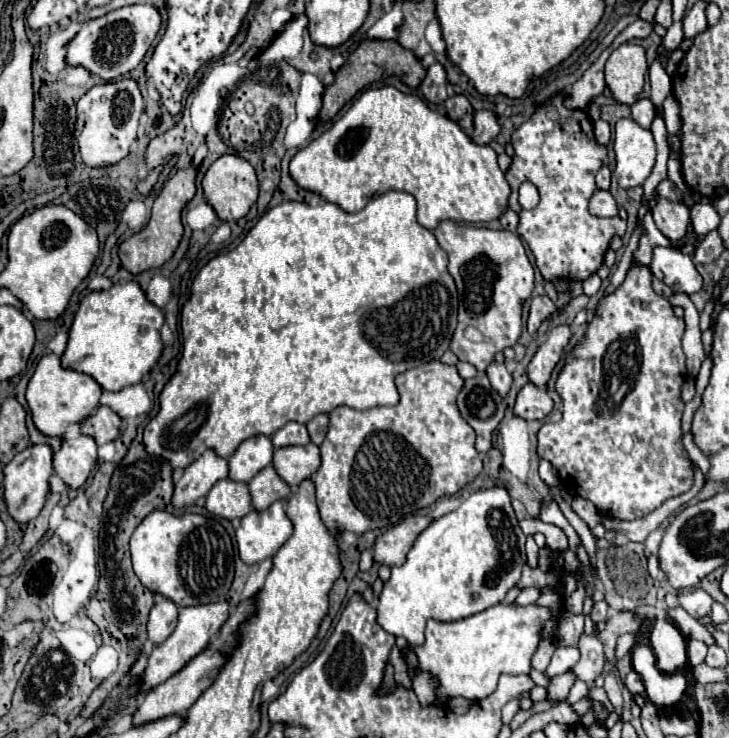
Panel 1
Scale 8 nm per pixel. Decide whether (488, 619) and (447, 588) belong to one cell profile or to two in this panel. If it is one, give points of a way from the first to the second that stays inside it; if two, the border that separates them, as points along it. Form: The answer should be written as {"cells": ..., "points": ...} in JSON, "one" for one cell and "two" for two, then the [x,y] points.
{"cells":"two","points":[[408,643],[412,645],[423,644],[424,629],[430,619],[440,620],[441,622],[454,622],[502,603]]}

